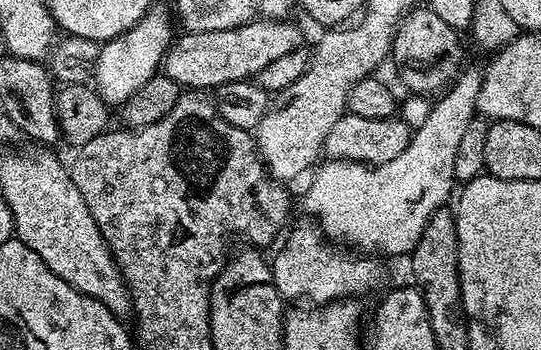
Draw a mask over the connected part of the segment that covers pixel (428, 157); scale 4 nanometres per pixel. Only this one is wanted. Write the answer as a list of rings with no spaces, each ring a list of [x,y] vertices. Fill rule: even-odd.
[[[481,65],[469,66],[450,83],[437,99],[439,102],[431,105],[428,120],[424,120],[419,130],[413,131],[408,148],[404,148],[396,160],[379,166],[326,160],[313,171],[314,179],[306,190],[306,210],[318,214],[317,225],[331,243],[346,248],[355,246],[355,251],[373,252],[378,256],[406,256],[413,251],[432,212],[443,209],[449,203],[446,201],[450,193],[452,198],[456,190],[456,147],[476,116],[484,73]]]

